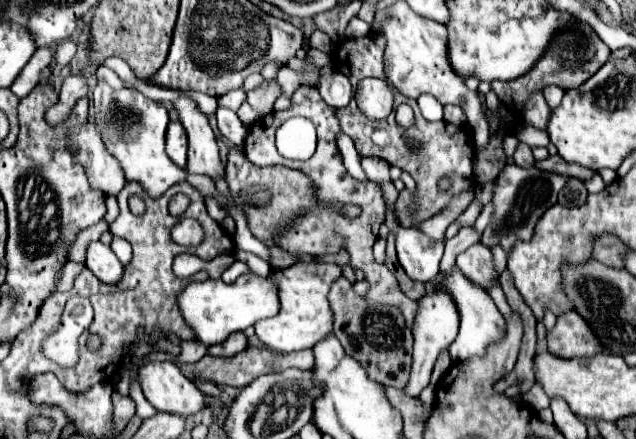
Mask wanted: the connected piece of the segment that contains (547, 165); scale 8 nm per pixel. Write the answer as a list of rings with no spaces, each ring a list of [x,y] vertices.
[[[549,156],[547,160],[541,160],[535,164],[539,170],[545,170],[545,172],[555,172],[555,174],[563,174],[563,176],[573,176],[573,178],[579,178],[579,180],[589,180],[591,176],[595,176],[597,172],[595,170],[589,170],[589,168],[583,168],[579,164],[569,164],[565,162],[561,156]]]

